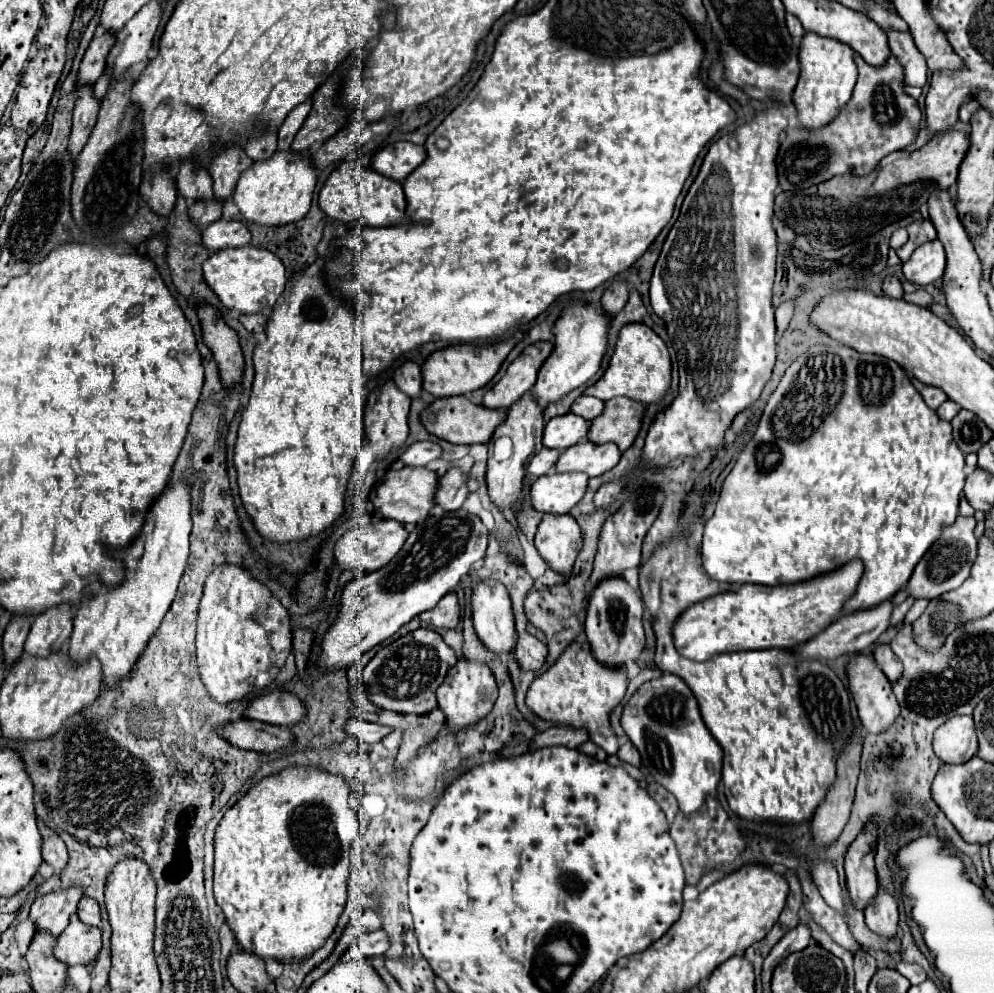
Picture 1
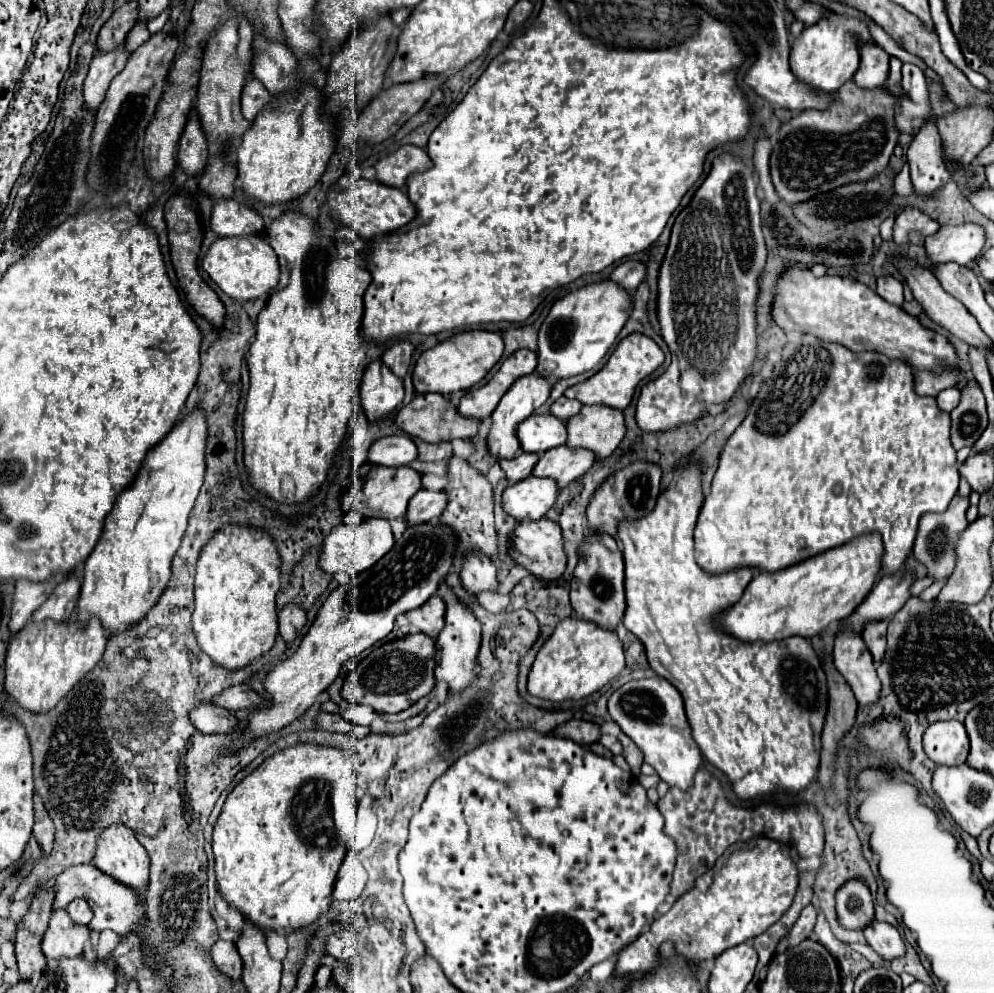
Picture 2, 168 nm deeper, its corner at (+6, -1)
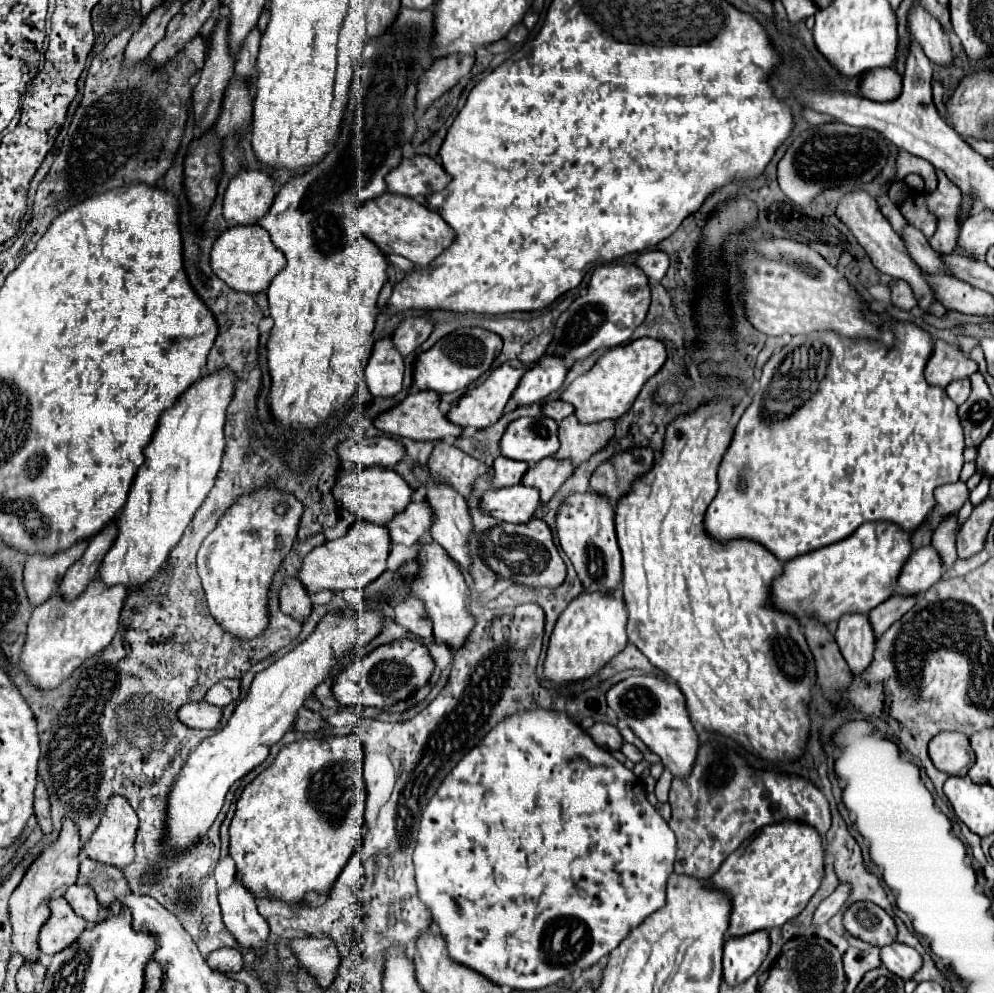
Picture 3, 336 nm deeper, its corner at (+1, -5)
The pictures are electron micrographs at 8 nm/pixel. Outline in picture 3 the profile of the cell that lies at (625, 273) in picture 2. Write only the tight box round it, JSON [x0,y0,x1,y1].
[637,250,669,280]

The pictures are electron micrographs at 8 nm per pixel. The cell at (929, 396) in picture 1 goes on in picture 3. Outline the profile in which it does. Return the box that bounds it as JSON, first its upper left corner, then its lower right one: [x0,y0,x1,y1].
[925,340,977,388]

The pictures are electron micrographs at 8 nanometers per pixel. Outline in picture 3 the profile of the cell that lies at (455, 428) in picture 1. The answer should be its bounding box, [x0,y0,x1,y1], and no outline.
[373,390,461,440]

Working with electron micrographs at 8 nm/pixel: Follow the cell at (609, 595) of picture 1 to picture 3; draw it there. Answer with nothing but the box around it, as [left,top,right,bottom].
[557,490,621,592]

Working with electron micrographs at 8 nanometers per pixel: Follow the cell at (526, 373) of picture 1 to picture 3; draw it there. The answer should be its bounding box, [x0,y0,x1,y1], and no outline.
[447,360,527,430]

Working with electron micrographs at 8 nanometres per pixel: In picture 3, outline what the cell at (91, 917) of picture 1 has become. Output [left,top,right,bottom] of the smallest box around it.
[65,884,101,924]

